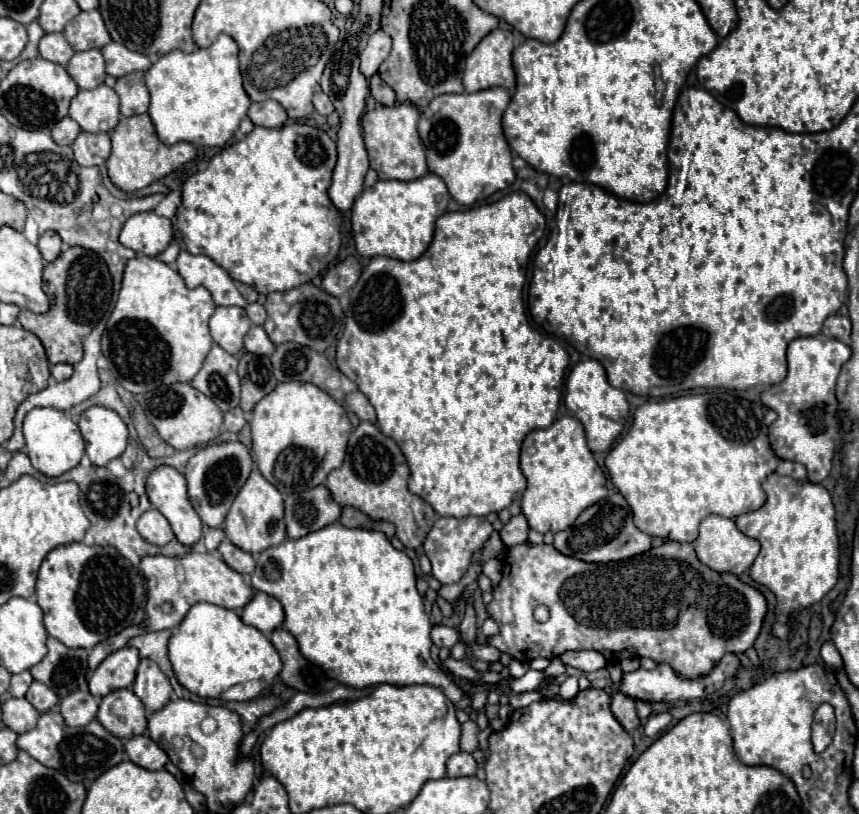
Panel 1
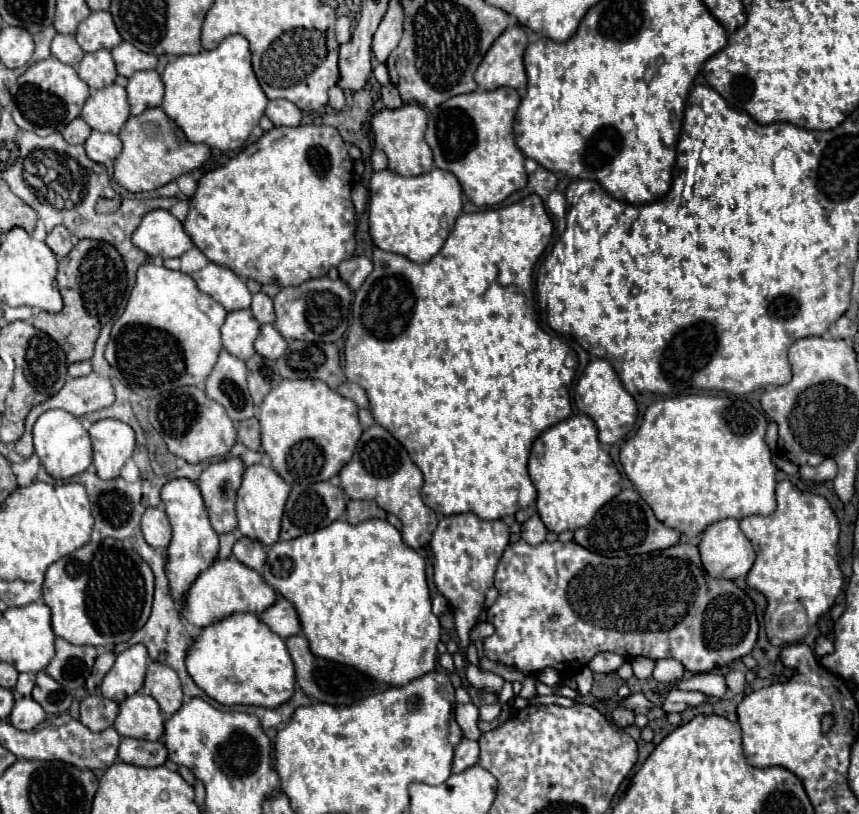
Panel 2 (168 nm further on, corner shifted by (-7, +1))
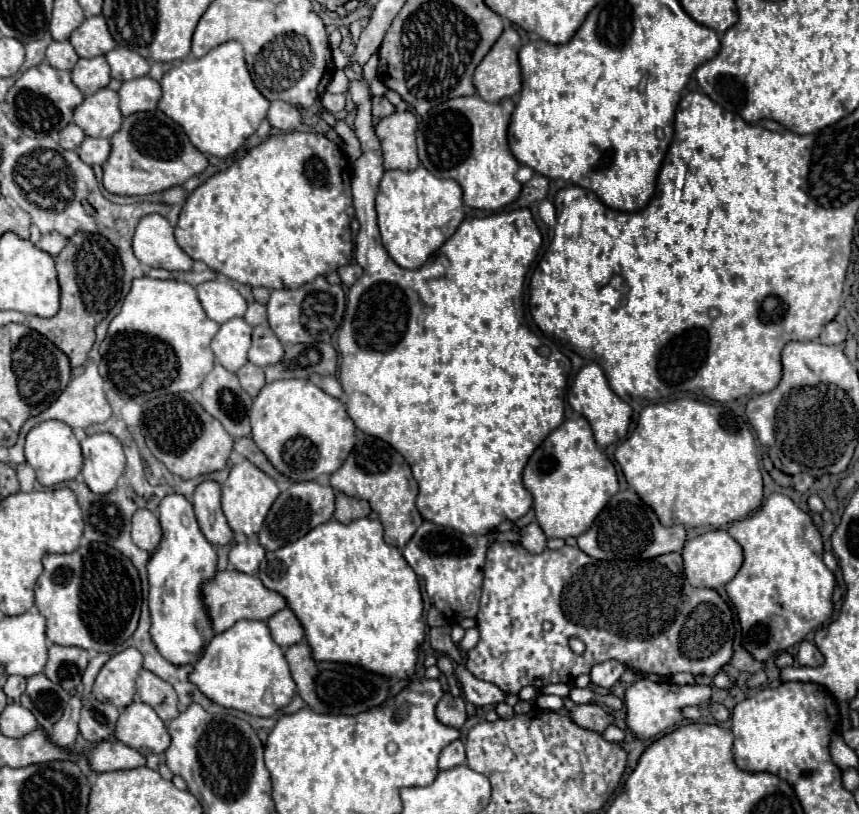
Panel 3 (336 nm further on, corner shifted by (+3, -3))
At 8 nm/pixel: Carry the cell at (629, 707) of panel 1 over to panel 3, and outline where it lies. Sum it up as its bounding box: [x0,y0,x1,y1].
[563,697,614,732]

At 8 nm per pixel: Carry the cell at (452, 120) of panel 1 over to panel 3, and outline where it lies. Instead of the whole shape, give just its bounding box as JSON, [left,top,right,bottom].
[416,94,522,210]

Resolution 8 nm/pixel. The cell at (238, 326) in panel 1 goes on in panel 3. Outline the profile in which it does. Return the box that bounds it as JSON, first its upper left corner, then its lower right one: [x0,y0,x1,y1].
[212,318,252,372]

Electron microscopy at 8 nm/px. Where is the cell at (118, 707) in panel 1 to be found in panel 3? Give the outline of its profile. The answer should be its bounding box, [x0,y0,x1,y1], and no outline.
[114,700,170,754]

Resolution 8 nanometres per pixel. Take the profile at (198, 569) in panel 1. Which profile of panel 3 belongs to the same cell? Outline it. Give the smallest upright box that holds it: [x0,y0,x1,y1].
[202,568,286,634]

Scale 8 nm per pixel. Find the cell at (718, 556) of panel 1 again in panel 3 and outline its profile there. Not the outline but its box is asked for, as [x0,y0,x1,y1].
[682,530,742,588]

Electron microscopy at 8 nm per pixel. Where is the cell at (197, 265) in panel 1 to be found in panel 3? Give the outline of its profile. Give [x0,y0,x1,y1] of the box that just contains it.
[196,280,246,324]

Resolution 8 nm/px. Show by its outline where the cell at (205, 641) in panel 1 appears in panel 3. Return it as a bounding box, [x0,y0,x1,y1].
[190,620,296,718]

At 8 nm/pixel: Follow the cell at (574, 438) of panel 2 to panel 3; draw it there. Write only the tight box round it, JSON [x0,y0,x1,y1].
[522,418,618,538]

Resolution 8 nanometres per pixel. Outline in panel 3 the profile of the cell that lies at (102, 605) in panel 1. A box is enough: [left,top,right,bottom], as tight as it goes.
[34,542,142,654]

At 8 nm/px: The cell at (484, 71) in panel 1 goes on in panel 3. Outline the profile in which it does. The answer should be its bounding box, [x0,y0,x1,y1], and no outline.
[474,28,520,102]

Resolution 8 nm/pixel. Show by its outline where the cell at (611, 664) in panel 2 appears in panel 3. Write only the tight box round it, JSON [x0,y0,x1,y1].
[590,660,626,688]

